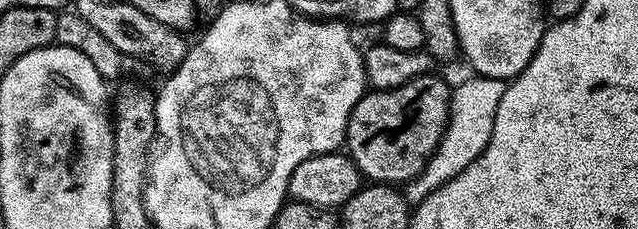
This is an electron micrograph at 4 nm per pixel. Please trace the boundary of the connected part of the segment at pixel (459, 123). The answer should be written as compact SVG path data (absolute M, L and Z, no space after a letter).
M470 76L467 82L456 85L450 92L450 115L446 117L446 130L442 133L442 139L432 152L428 164L423 168L422 173L416 178L405 183L404 193L407 202L417 204L423 202L431 192L442 186L443 182L452 180L488 144L492 136L492 128L496 120L496 108L499 100L504 96L507 83L500 78L483 78L481 76Z

